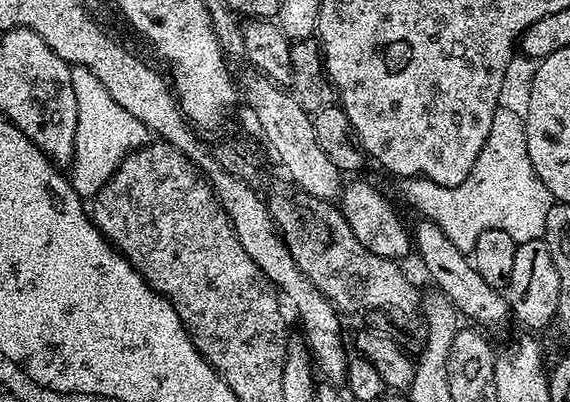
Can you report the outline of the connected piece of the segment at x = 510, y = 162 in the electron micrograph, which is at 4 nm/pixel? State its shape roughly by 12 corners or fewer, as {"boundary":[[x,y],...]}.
{"boundary":[[496,108],[459,186],[402,181],[403,200],[470,254],[485,230],[541,240],[553,203],[524,117]]}

